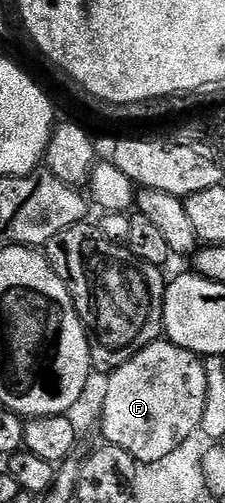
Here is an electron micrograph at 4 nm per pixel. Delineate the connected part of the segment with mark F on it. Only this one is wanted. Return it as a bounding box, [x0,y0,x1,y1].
[103,341,207,464]

